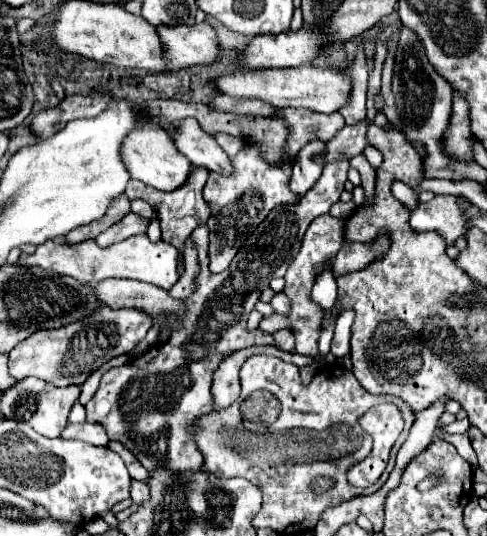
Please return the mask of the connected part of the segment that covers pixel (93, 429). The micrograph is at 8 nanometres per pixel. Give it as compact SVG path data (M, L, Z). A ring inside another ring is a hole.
M83 422L83 424L67 424L67 428L63 430L61 438L75 438L75 440L83 440L89 442L93 446L107 446L111 440L105 434L101 424L91 424L91 422Z

